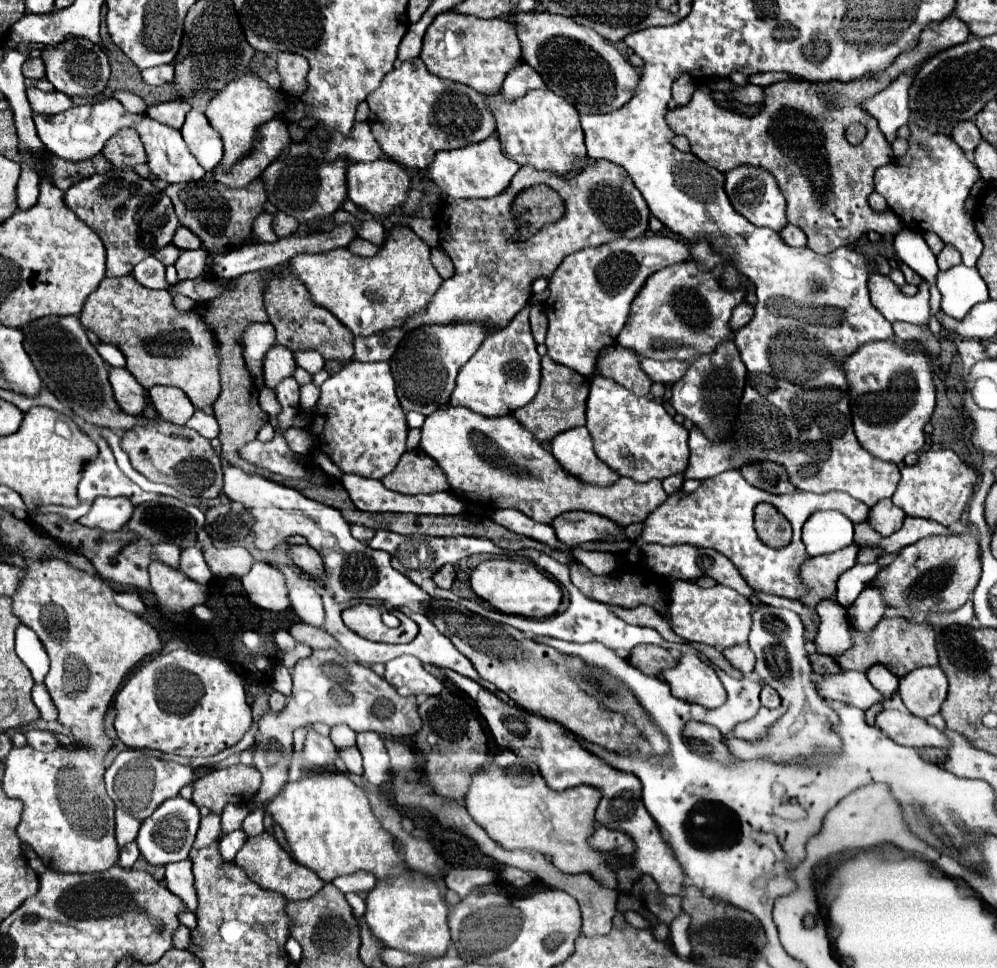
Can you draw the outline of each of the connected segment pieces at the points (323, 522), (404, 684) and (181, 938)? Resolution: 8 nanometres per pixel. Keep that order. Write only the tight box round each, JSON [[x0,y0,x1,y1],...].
[[224,464,432,608],[384,656,444,696],[172,926,190,948]]

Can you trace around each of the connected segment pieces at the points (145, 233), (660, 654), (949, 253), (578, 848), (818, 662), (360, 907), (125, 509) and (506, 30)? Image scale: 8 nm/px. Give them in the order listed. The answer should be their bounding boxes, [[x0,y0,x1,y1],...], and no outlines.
[[64,168,180,278],[628,644,676,676],[938,244,962,270],[464,750,616,890],[810,654,838,676],[346,892,366,920],[78,496,132,532],[420,10,522,96]]

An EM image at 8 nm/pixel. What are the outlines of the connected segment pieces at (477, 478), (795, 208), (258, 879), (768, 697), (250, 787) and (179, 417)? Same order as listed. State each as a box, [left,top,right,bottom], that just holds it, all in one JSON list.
[[420,406,668,526],[666,14,970,254],[234,832,324,900],[760,686,780,708],[192,764,260,814],[148,386,196,424]]

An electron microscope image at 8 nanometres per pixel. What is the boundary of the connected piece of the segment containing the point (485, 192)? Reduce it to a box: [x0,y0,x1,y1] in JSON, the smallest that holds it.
[426,136,520,198]

